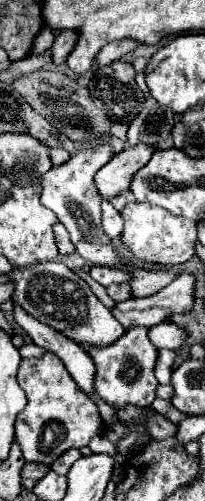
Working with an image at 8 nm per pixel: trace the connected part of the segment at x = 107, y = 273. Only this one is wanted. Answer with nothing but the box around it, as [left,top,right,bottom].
[91,266,129,286]

